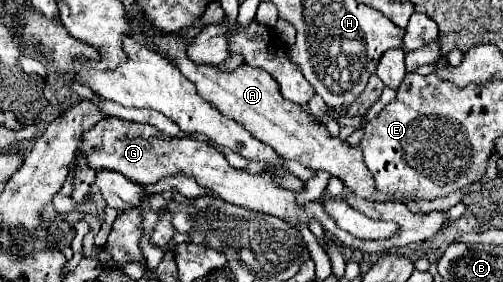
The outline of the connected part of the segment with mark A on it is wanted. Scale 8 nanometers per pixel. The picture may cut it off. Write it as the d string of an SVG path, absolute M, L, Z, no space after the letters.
M150 34L152 42L162 48L172 62L180 68L180 72L192 80L204 100L208 100L212 106L216 106L220 112L226 112L226 116L232 116L244 128L252 132L258 140L272 146L280 156L288 160L298 160L300 164L312 168L312 170L326 170L332 176L338 176L346 188L350 188L356 196L366 200L390 200L390 196L376 196L372 188L372 176L368 176L368 168L364 168L360 148L348 146L340 138L332 138L324 124L316 124L312 120L312 114L308 114L298 104L288 104L280 96L280 90L276 88L276 82L268 76L268 72L260 68L248 68L246 64L238 66L232 72L222 72L216 66L200 66L192 64L188 56L184 56L184 48L188 48L188 42L184 42L180 36L162 36L162 34Z

